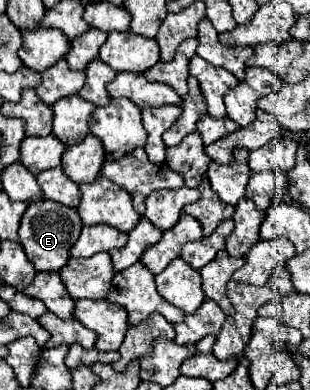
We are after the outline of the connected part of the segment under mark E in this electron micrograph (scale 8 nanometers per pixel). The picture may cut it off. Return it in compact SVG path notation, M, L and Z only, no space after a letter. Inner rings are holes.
M41 199L29 203L21 227L19 227L19 241L25 249L25 255L35 265L37 271L59 271L69 257L69 249L79 239L79 233L83 229L83 221L77 213L77 209L61 205L51 199Z

